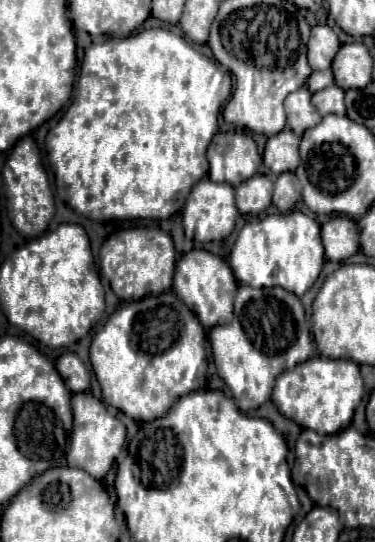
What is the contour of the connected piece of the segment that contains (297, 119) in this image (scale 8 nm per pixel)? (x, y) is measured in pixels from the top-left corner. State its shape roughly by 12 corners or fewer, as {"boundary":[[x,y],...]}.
{"boundary":[[306,86],[286,98],[286,124],[298,136],[322,120]]}

